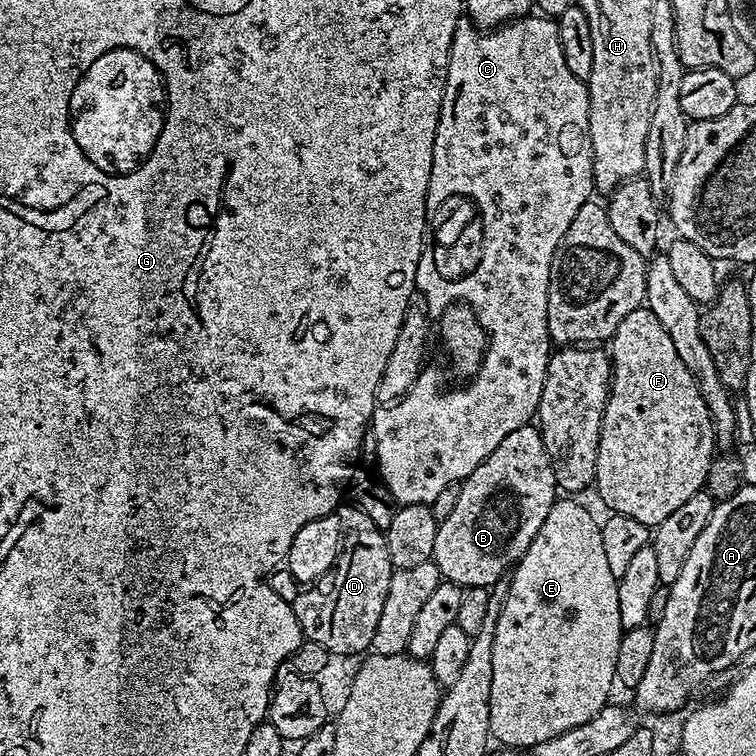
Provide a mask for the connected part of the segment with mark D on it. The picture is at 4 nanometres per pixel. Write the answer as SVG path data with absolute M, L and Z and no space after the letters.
M338 506L333 512L338 516L338 540L336 540L336 552L346 552L342 558L342 564L334 574L326 578L318 586L318 590L310 593L310 600L320 604L320 609L312 608L307 612L302 606L296 608L296 617L300 623L300 631L307 639L318 642L318 646L326 646L330 654L350 654L360 656L367 653L372 646L374 630L378 630L378 617L382 614L382 606L386 606L386 594L390 590L390 578L393 574L388 543L384 540L384 532L362 510L351 506Z

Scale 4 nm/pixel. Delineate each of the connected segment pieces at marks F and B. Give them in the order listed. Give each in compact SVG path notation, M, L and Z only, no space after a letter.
M646 306L635 308L630 314L626 314L626 318L622 318L622 322L618 322L618 330L610 341L610 359L612 361L612 386L608 389L608 401L602 418L594 488L595 491L600 491L605 506L612 508L608 510L611 510L615 515L638 518L638 522L655 526L661 524L666 518L670 518L670 514L674 514L674 510L678 510L678 506L682 506L682 502L686 502L686 498L694 498L694 494L707 485L708 471L712 465L714 453L717 451L712 419L706 410L706 402L702 402L702 394L698 390L690 370L686 370L682 358L678 358L678 350L674 350L674 342L670 342L670 334L666 334L662 322L658 322L658 318L654 318L654 314Z
M529 422L514 430L514 434L506 434L496 449L462 481L458 503L450 510L450 518L439 521L432 559L441 577L449 584L460 585L461 589L491 589L492 585L505 579L526 550L530 550L530 542L534 542L538 530L542 530L542 522L546 522L546 514L550 514L557 499L552 456L546 450L539 427Z

